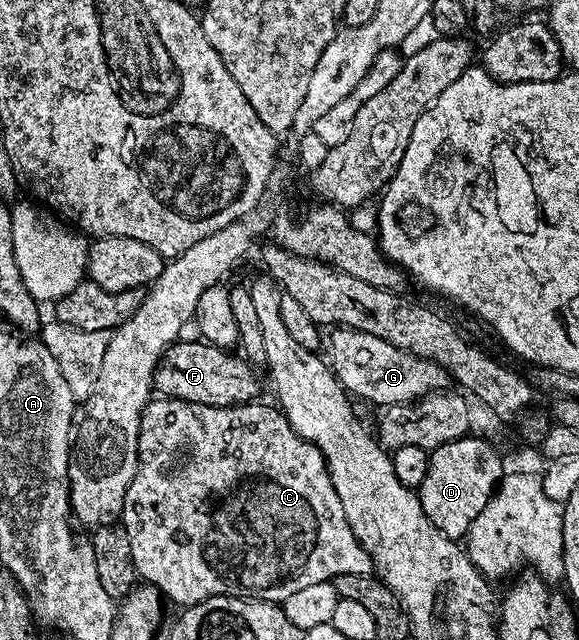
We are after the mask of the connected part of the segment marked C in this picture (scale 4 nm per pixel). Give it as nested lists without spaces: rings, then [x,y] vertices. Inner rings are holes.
[[[162,397],[160,400],[150,400],[141,414],[141,431],[137,445],[137,471],[123,496],[123,508],[119,515],[120,525],[127,532],[127,540],[131,540],[131,556],[135,560],[138,575],[146,583],[157,587],[166,599],[178,602],[178,607],[194,606],[208,598],[230,594],[233,598],[247,598],[263,602],[285,604],[292,594],[308,592],[311,584],[332,582],[340,574],[374,573],[373,562],[369,553],[359,544],[355,532],[351,532],[351,524],[347,524],[347,516],[343,516],[343,504],[339,504],[339,496],[331,484],[329,469],[325,457],[307,440],[303,440],[291,428],[284,414],[276,405],[264,406],[261,400],[244,402],[242,406],[197,406],[192,402],[179,402]],[[193,410],[197,412],[197,422],[193,419]],[[180,450],[194,450],[189,454],[189,462],[182,464],[178,470],[173,470],[173,457]]]

